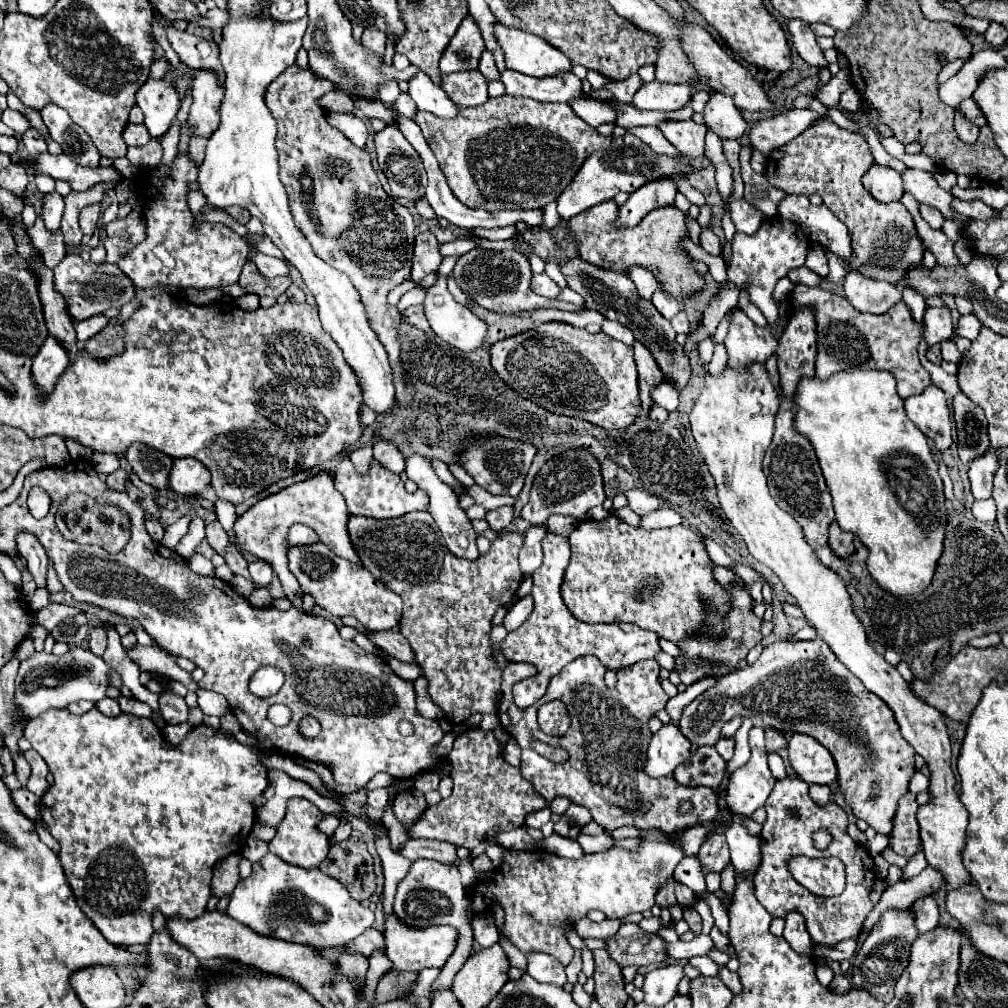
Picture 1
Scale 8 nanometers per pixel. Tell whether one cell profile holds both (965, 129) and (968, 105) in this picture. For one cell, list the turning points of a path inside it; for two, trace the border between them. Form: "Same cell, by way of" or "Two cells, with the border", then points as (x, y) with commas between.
Two cells, with the border (959, 108), (960, 113), (964, 115), (966, 119), (971, 120), (971, 122), (974, 125), (980, 127)

